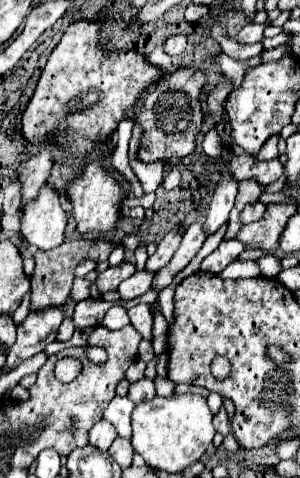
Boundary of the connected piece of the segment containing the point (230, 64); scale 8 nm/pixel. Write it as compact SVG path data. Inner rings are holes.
M219 53L219 55L215 55L215 61L217 61L217 65L221 67L221 71L223 71L227 77L233 79L233 89L237 89L237 87L241 85L241 81L243 81L245 69L261 64L261 53L245 61L235 61L235 59L227 57L225 53Z

